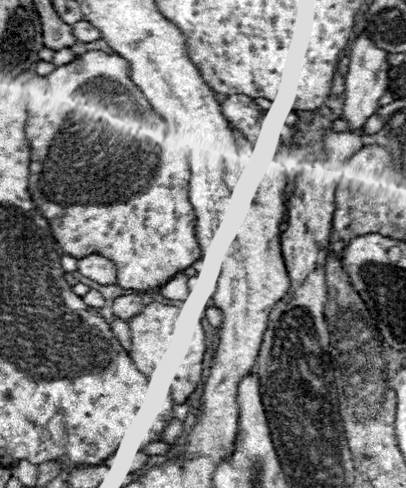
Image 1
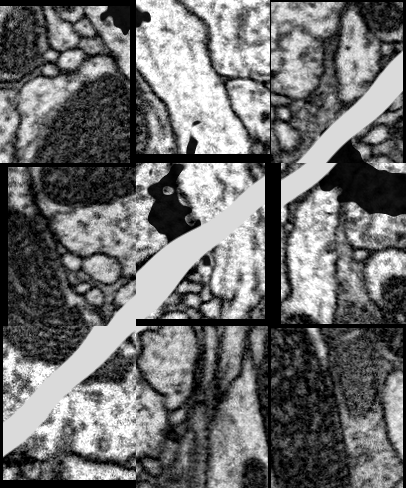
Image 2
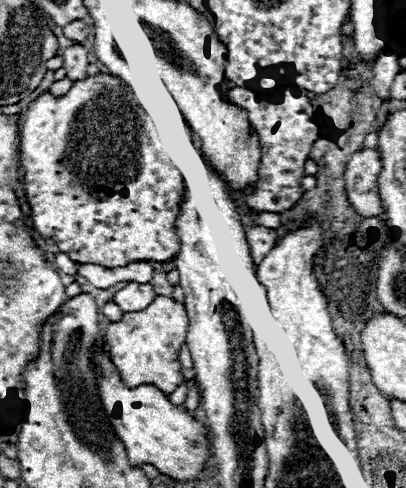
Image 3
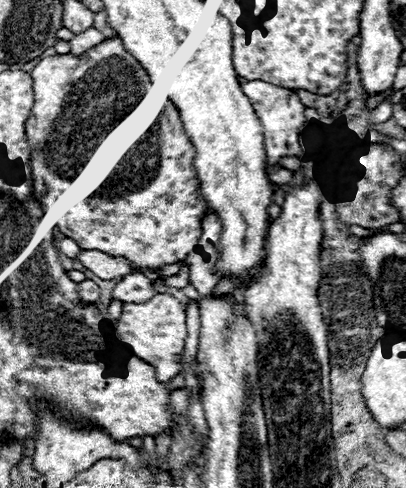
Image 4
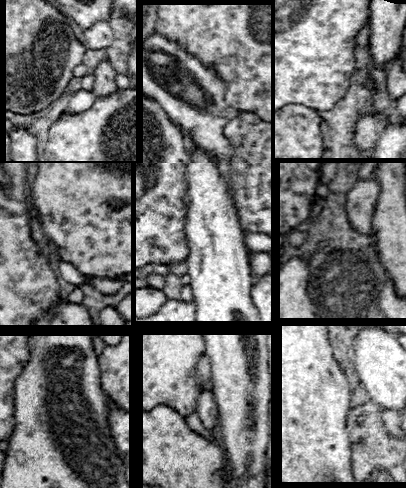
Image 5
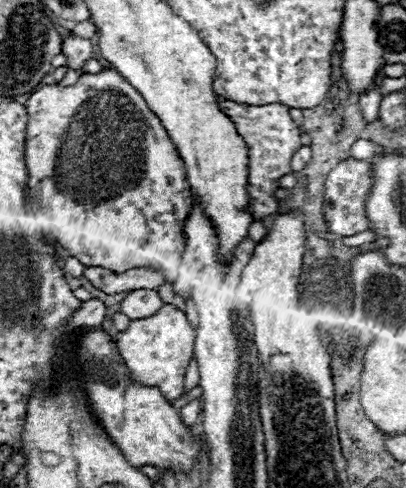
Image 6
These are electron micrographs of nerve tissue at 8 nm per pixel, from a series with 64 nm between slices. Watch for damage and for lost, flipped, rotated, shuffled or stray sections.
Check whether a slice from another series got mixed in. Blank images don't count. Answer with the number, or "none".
none

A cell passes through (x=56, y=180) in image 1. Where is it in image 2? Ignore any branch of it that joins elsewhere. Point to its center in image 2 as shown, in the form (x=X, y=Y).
(x=107, y=174)

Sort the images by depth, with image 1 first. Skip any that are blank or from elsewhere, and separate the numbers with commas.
1, 2, 4, 6, 3, 5

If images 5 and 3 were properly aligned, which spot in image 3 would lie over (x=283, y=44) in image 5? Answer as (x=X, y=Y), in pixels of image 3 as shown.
(x=275, y=25)

